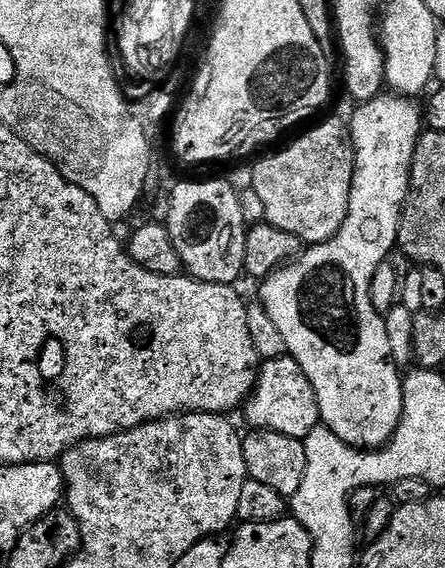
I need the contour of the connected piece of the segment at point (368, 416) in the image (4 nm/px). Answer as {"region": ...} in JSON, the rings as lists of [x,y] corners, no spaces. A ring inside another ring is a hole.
{"region":[[[383,93],[353,108],[354,116],[349,116],[348,126],[355,150],[354,176],[344,225],[340,225],[336,237],[307,246],[297,259],[279,267],[260,283],[260,305],[272,317],[276,329],[280,329],[289,358],[295,359],[308,381],[312,381],[321,422],[342,442],[363,449],[386,446],[402,421],[404,409],[404,375],[390,354],[386,320],[372,301],[372,281],[376,269],[391,258],[390,250],[398,247],[398,226],[410,193],[410,166],[424,130],[423,108],[413,101],[405,94]]]}

